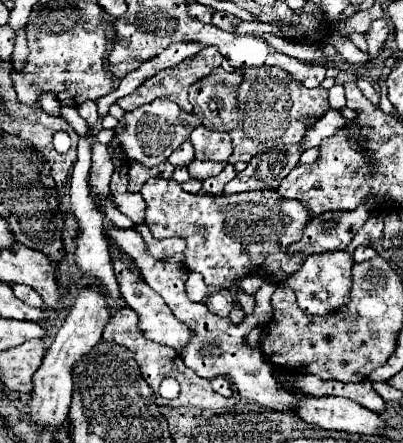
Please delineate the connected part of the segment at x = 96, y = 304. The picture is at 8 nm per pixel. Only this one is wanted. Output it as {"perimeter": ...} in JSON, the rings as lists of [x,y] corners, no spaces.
{"perimeter":[[[83,289],[79,293],[65,323],[57,331],[55,341],[47,349],[39,371],[35,371],[33,375],[33,397],[29,415],[37,425],[47,427],[47,425],[61,425],[67,421],[73,393],[73,369],[101,341],[101,333],[109,321],[109,315],[111,315],[109,305],[105,303],[103,295],[97,289]]]}

